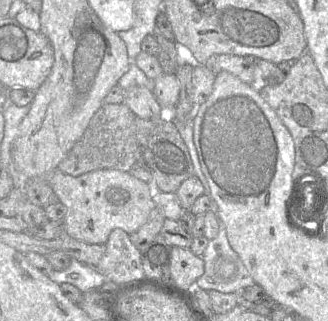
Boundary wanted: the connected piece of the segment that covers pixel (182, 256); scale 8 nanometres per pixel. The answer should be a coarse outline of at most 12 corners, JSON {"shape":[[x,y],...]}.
{"shape":[[172,246],[170,278],[193,293],[204,273],[202,257]]}

